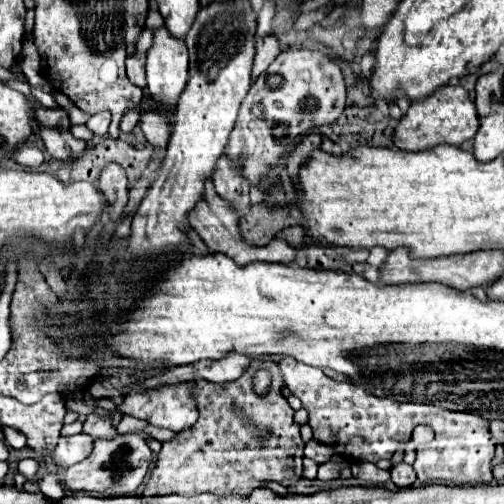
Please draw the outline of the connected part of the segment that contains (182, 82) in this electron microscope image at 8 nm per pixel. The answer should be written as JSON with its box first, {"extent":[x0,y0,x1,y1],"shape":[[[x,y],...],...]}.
{"extent":[147,27,187,109],"shape":[[[165,27],[157,29],[153,33],[153,45],[147,51],[147,87],[153,101],[173,109],[187,85],[187,67],[185,39],[173,37]]]}

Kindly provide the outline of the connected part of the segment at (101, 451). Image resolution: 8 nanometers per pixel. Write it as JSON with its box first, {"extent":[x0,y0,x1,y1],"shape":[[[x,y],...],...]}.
{"extent":[65,433,151,493],"shape":[[[137,433],[117,435],[111,441],[95,441],[93,453],[77,463],[71,465],[65,473],[65,487],[71,491],[83,491],[83,493],[133,493],[141,483],[151,463],[151,449],[147,447],[145,437]]]}

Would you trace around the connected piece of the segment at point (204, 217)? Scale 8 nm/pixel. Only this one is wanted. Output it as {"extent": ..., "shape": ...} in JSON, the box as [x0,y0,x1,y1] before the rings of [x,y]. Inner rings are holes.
{"extent":[189,179,295,265],"shape":[[[207,179],[207,185],[205,185],[205,191],[203,191],[203,197],[199,199],[199,205],[195,205],[195,209],[189,213],[189,225],[199,233],[199,237],[205,241],[205,245],[209,247],[209,251],[213,253],[223,253],[227,257],[231,257],[237,265],[247,265],[247,263],[253,263],[253,261],[265,261],[265,263],[293,263],[295,261],[295,251],[287,245],[287,241],[283,239],[273,239],[269,245],[265,247],[253,247],[253,245],[247,245],[243,239],[241,239],[241,233],[239,233],[239,215],[235,209],[231,209],[231,205],[227,201],[223,201],[211,179]]]}

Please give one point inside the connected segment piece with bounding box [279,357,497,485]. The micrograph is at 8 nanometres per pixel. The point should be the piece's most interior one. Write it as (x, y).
(339, 413)

